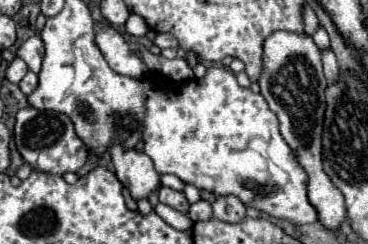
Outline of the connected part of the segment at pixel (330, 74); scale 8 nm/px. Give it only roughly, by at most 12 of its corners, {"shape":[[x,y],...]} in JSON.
{"shape":[[331,48],[321,50],[323,72],[329,82],[339,76],[337,58]]}

